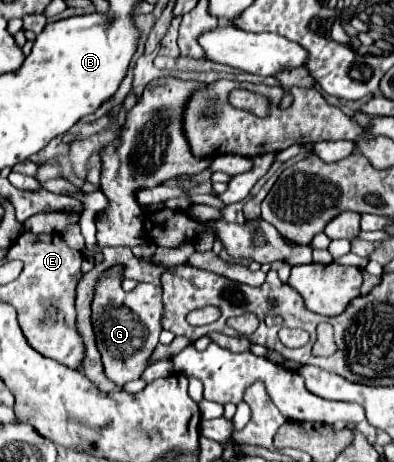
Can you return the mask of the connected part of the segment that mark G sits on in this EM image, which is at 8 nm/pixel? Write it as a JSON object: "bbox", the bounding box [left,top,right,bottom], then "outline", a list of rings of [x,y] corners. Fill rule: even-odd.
{"bbox":[92,265,162,385],"outline":[[[114,265],[96,283],[96,293],[92,299],[92,329],[96,335],[96,347],[102,355],[102,365],[106,377],[124,385],[132,379],[138,379],[142,371],[148,367],[148,359],[158,345],[158,337],[162,331],[162,289],[150,283],[140,283],[132,293],[122,289],[122,265]]]}

